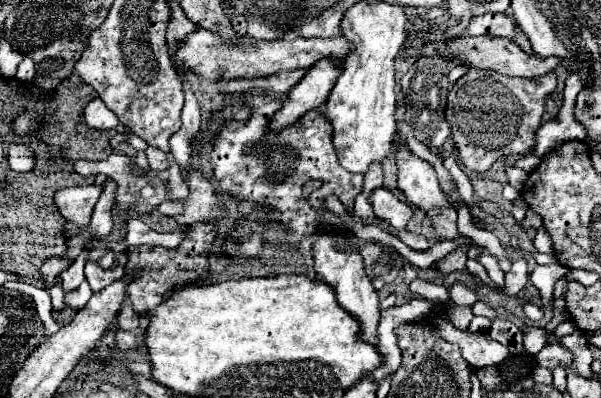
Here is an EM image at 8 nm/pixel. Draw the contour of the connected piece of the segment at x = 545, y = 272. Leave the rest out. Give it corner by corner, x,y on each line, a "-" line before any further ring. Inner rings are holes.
548,264
548,266
536,266
530,274
532,284
540,290
542,306
548,306
554,302
554,286
564,276
564,268
560,264

